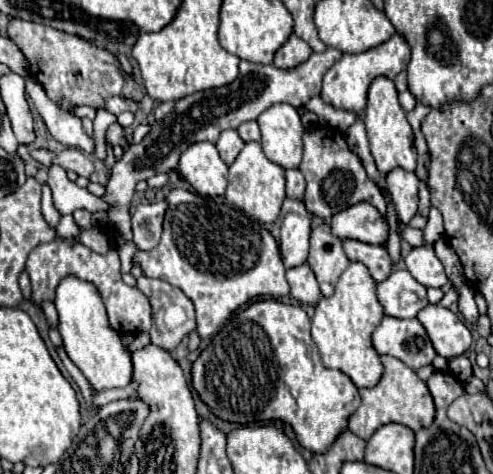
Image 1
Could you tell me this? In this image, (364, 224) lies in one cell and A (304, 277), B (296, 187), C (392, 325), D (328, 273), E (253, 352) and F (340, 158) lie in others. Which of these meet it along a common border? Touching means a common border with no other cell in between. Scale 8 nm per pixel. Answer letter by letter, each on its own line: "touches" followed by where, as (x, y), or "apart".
A: apart
B: apart
C: apart
D: touches (334, 233)
E: apart
F: touches (357, 203)

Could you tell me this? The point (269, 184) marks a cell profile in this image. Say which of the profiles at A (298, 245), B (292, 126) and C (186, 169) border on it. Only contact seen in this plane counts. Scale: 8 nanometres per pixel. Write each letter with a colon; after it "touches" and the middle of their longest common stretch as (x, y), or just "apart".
A: touches (280, 209)
B: touches (268, 157)
C: touches (227, 181)

